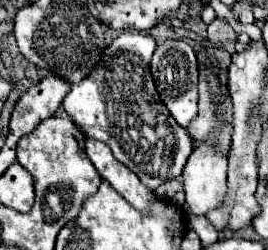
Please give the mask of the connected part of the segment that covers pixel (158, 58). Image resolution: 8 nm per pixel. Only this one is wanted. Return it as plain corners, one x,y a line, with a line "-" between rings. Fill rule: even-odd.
164,40
156,46
156,52
150,60
150,72
156,80
158,94
174,120
186,128
188,122
192,122
198,114
196,102
198,102
198,66
196,66
196,54
192,46
184,40

